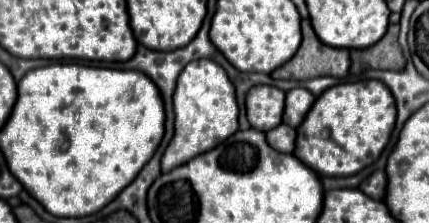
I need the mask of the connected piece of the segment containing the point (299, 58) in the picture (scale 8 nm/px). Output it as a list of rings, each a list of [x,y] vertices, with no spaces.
[[[307,19],[301,21],[301,29],[303,29],[301,47],[285,65],[275,69],[271,77],[295,81],[313,79],[321,75],[331,75],[339,79],[345,77],[349,73],[349,51],[323,45]]]

